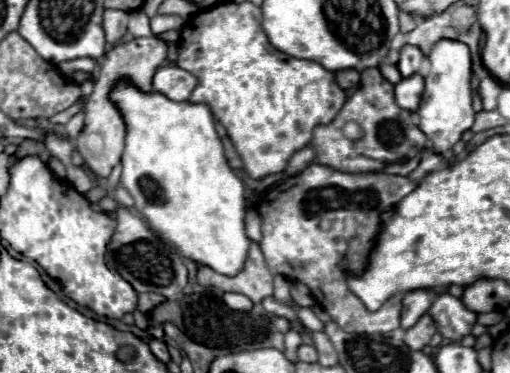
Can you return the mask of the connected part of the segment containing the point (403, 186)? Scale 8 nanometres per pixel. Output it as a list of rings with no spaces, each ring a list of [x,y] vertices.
[[[316,163],[308,165],[302,173],[286,179],[280,189],[274,187],[266,191],[258,203],[258,213],[262,221],[260,249],[264,261],[268,263],[268,269],[274,275],[284,275],[290,281],[304,283],[312,291],[316,303],[322,305],[324,311],[332,317],[332,321],[338,323],[348,333],[388,333],[398,329],[400,313],[402,313],[402,295],[394,295],[378,311],[368,311],[364,305],[360,305],[360,299],[350,293],[346,285],[344,267],[354,273],[364,271],[368,263],[368,255],[374,247],[374,239],[380,231],[382,211],[388,211],[390,207],[400,203],[414,189],[416,183],[412,183],[408,177],[384,175],[384,173],[340,173],[324,165],[316,165]]]

